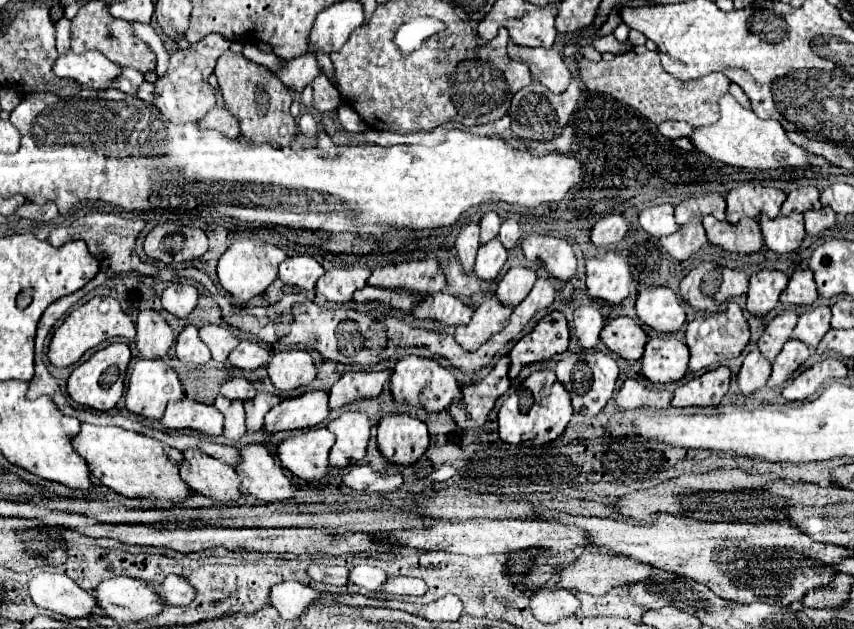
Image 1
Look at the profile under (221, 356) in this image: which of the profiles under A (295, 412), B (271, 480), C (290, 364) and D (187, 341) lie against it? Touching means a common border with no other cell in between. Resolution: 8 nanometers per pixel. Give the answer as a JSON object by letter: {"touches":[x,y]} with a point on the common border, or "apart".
{"A":"apart","B":"apart","C":"apart","D":{"touches":[205,345]}}

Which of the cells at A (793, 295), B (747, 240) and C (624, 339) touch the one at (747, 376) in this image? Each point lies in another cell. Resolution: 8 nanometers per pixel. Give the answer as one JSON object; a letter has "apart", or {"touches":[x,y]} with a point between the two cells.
{"A":"apart","B":"apart","C":"apart"}

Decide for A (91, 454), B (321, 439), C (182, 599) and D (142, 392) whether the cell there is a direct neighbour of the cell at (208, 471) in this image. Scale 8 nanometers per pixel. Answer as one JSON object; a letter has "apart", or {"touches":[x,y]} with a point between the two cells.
{"A":{"touches":[181,476]},"B":"apart","C":"apart","D":"apart"}

